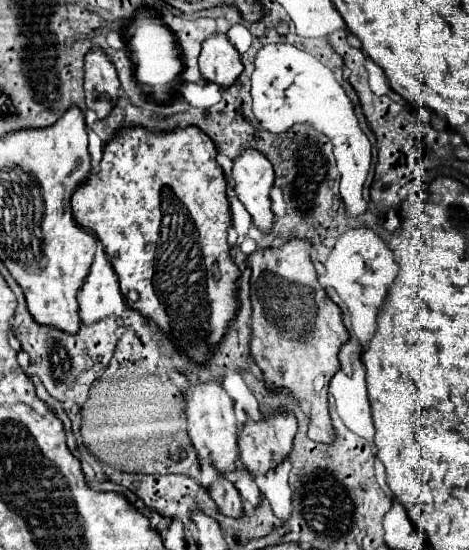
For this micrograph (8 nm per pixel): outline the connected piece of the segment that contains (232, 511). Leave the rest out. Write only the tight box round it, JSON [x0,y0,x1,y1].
[209,473,243,517]

